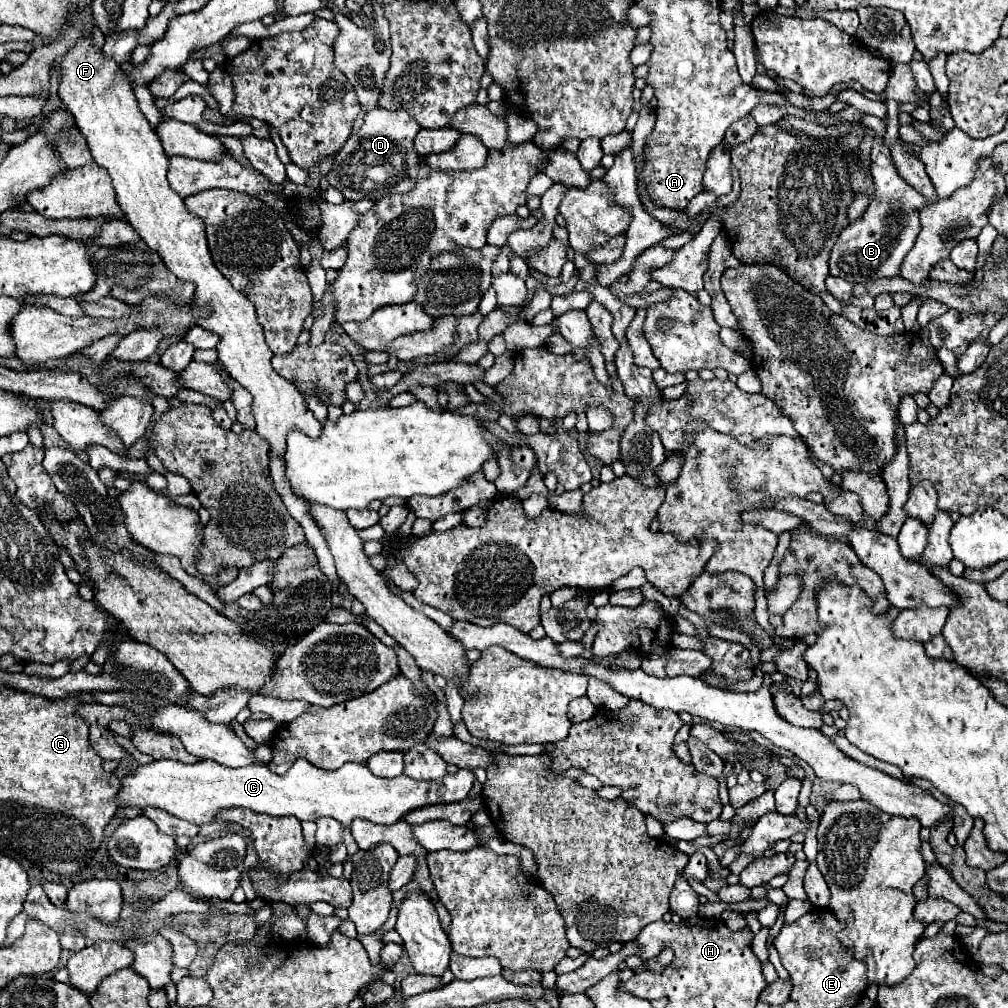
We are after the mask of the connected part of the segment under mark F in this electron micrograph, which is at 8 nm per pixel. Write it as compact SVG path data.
M83 36L53 66L61 70L57 90L59 98L75 116L79 130L87 136L93 160L113 178L117 202L125 218L179 280L195 284L193 304L211 310L207 318L197 318L197 324L221 336L215 346L219 360L231 378L251 392L253 416L257 424L255 430L269 442L277 456L283 454L285 436L289 430L303 430L307 436L317 438L321 434L321 424L305 406L303 394L299 394L297 386L279 376L271 366L273 354L265 344L263 326L257 320L255 306L215 268L207 248L205 224L197 216L191 216L191 212L185 210L183 198L171 190L167 182L169 158L163 152L159 136L141 114L131 84L119 64L97 50L89 36Z

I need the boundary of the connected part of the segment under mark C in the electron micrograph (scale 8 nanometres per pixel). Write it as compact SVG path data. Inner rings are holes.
M299 758L283 776L273 774L267 766L243 766L227 768L213 760L199 760L195 764L179 764L175 760L155 760L139 766L131 772L115 772L121 778L121 788L115 802L123 808L161 808L181 820L193 824L209 824L227 808L247 808L257 814L269 816L295 816L297 820L317 820L331 816L343 826L351 826L355 818L375 824L393 824L401 820L407 810L415 810L427 804L459 802L465 800L475 774L471 770L459 770L457 774L445 774L441 780L415 782L405 778L379 778L371 774L365 764L345 764L335 772L315 768L311 762Z

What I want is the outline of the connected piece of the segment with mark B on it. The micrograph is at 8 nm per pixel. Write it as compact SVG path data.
M875 138L871 156L875 196L865 214L839 234L839 240L833 246L829 260L831 274L841 276L851 284L861 282L861 278L893 278L899 274L899 266L907 252L913 248L919 234L919 212L925 206L923 196L901 176L897 176L890 150L883 146L881 138Z

